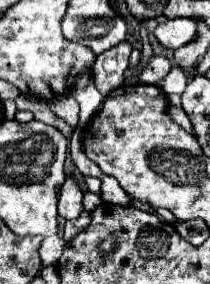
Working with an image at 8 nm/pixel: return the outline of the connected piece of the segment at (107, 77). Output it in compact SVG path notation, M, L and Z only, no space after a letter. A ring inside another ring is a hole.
M121 41L121 45L115 45L113 49L107 49L105 53L97 55L97 61L93 67L93 79L95 79L97 91L103 97L107 97L113 89L123 85L131 51L133 47L127 41Z

